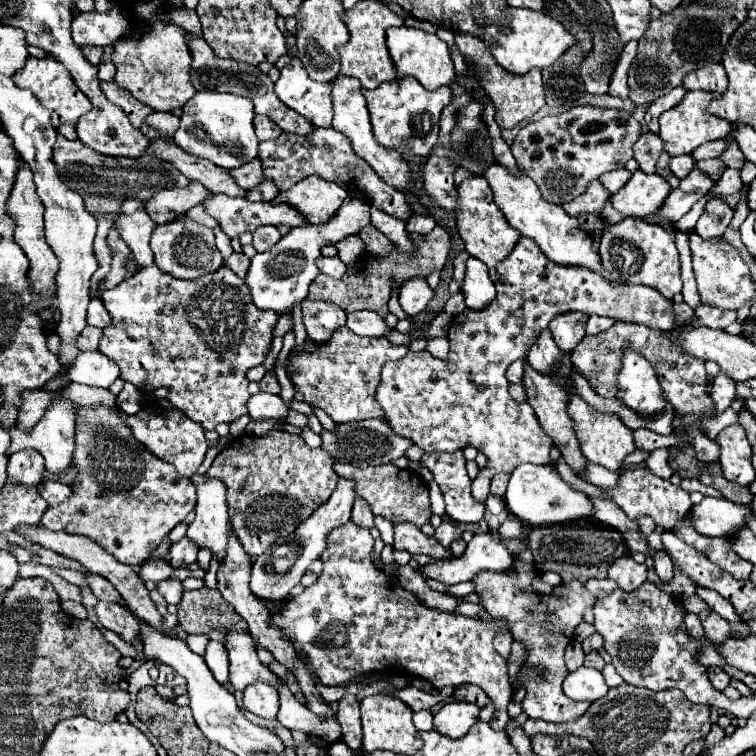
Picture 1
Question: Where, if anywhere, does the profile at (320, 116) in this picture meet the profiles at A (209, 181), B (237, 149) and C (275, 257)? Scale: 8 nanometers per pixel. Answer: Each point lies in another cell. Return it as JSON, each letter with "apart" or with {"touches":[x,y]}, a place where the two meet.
{"A":"apart","B":"apart","C":"apart"}

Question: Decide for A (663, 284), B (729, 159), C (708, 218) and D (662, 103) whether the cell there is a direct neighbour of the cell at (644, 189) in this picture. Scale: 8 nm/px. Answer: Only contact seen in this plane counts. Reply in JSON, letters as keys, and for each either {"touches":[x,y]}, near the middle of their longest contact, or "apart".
{"A":{"touches":[635,217]},"B":"apart","C":"apart","D":"apart"}

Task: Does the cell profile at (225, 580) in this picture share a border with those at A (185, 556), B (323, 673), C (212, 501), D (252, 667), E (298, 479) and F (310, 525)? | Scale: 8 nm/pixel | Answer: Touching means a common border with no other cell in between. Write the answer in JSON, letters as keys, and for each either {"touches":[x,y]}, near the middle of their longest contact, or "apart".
{"A":"apart","B":{"touches":[282,633]},"C":{"touches":[226,548]},"D":{"touches":[251,637]},"E":{"touches":[241,544]},"F":{"touches":[250,587]}}

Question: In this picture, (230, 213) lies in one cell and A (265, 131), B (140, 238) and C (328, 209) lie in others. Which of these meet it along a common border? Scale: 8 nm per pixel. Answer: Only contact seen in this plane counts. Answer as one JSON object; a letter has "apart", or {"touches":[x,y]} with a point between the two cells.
{"A":"apart","B":"apart","C":{"touches":[293,208]}}

